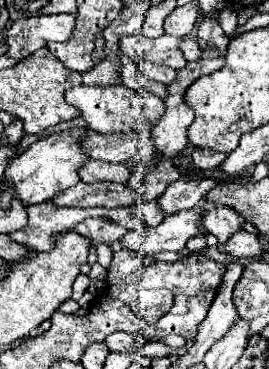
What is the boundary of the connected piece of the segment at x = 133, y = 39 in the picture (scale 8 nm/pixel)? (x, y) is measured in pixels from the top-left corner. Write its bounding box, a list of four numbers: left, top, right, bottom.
[119,34,187,70]

